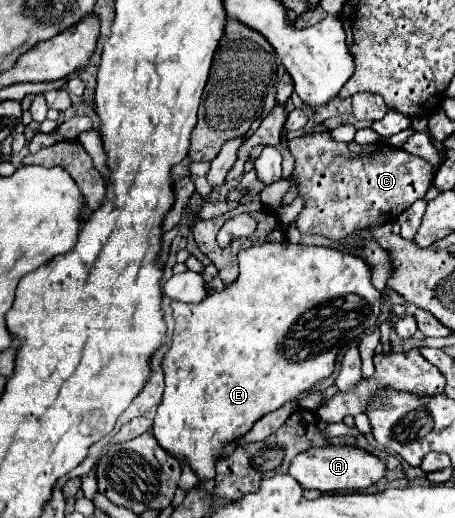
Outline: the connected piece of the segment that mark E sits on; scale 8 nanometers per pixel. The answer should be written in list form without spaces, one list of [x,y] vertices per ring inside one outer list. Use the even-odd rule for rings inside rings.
[[[261,244],[251,246],[247,250],[239,252],[239,278],[227,286],[221,292],[209,294],[199,304],[183,304],[183,302],[171,302],[173,306],[173,318],[175,318],[175,332],[173,332],[173,346],[163,358],[163,372],[165,372],[165,392],[159,402],[155,424],[153,424],[153,436],[157,438],[159,446],[167,450],[171,456],[175,456],[181,464],[189,464],[191,470],[197,474],[199,482],[215,478],[215,464],[225,456],[223,448],[229,444],[235,444],[241,436],[249,432],[249,428],[265,414],[273,412],[275,408],[281,408],[287,400],[297,398],[299,394],[307,392],[313,384],[317,384],[321,378],[327,378],[333,372],[337,352],[353,338],[363,334],[365,330],[373,330],[379,324],[381,314],[381,294],[371,284],[371,268],[353,254],[331,250],[331,248],[317,248],[317,246],[305,246],[305,244]]]

